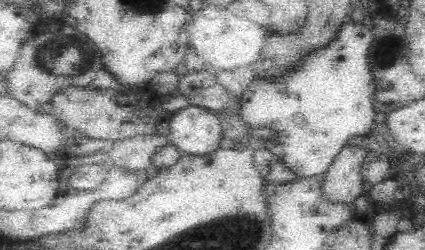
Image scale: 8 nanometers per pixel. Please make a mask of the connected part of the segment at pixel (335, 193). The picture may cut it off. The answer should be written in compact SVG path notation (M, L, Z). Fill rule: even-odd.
M348 145L342 148L324 174L325 198L364 208L366 189L362 173L369 151L365 146Z

